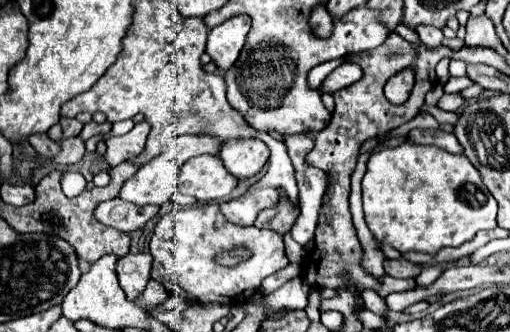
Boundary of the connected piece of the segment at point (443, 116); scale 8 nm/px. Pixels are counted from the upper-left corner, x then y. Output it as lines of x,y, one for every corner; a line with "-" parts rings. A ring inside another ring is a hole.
423,104
421,111
430,113
439,124
448,123
454,126
458,121
458,115
456,113
439,110
437,106
430,107

